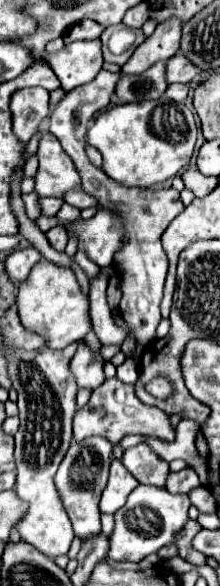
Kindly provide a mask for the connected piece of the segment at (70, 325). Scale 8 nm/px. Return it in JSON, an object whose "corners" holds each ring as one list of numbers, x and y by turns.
{"corners":[[44,259,36,263,28,279,18,285,16,305,22,325,32,333,42,335,50,349,64,349,70,343,84,339,92,325,88,313,88,297,82,295,74,273,70,269,58,269,58,265]]}

